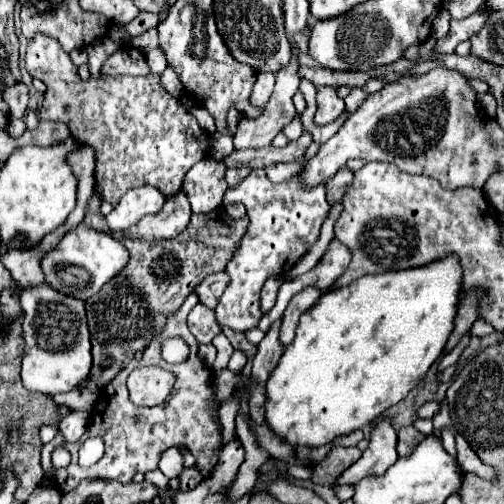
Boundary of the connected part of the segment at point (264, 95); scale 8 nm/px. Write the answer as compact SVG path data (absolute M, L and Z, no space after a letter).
M259 72L251 94L251 102L255 102L255 106L265 106L269 102L273 86L275 86L275 76L271 72Z

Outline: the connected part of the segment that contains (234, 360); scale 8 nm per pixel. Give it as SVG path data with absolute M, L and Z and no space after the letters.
M235 350L233 356L231 356L231 360L229 360L229 366L227 366L227 368L233 370L233 372L241 372L243 366L245 366L245 362L247 362L245 352L243 352L243 350Z

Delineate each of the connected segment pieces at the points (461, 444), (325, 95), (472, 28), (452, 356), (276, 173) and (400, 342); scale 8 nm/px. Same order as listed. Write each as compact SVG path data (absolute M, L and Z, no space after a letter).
M455 434L455 442L457 442L457 462L461 464L463 472L477 472L477 474L487 474L487 468L483 466L483 462L479 462L477 454L471 450L471 446L467 446L467 440L461 434Z
M333 86L317 88L317 114L315 114L317 124L333 122L343 114L343 108L345 108L343 98L337 96L337 90Z
M483 8L483 10L477 10L463 20L451 20L449 34L437 40L437 50L443 50L443 52L455 50L455 46L463 40L469 40L485 24L487 18L489 18L489 10Z
M467 332L461 340L459 340L459 344L451 350L451 352L447 352L445 356L443 356L443 360L439 362L439 370L443 370L443 368L447 368L447 366L451 366L451 364L455 364L457 360L459 360L459 356L461 356L461 352L467 348L467 344L469 344L469 340L471 340L471 332Z
M302 156L295 162L291 163L277 163L265 168L266 174L273 183L287 182L301 173L307 163L306 156Z
M447 254L445 258L439 258L435 262L429 262L421 268L407 268L407 270L389 270L389 272L381 272L381 274L367 274L363 278L357 278L355 282L351 282L349 286L343 288L335 288L333 292L325 292L321 294L321 298L301 316L299 326L297 326L297 336L293 340L291 346L285 348L279 366L273 370L271 378L267 380L267 422L269 426L283 436L285 440L289 440L293 446L321 446L327 442L333 442L335 436L339 434L347 434L353 432L355 428L363 428L367 424L371 424L377 416L381 416L381 412L385 412L389 406L397 404L399 400L403 400L427 374L427 370L431 368L431 364L443 354L443 348L449 340L449 334L453 332L453 322L459 310L459 300L461 300L461 266L457 262L457 258L453 254Z

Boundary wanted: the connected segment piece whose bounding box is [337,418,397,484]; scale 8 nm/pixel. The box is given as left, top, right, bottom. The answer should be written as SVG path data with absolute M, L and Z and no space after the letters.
M391 418L379 420L371 428L367 450L351 468L347 468L339 476L337 484L357 484L367 474L383 474L397 460L395 446L397 446L397 432L393 428Z

